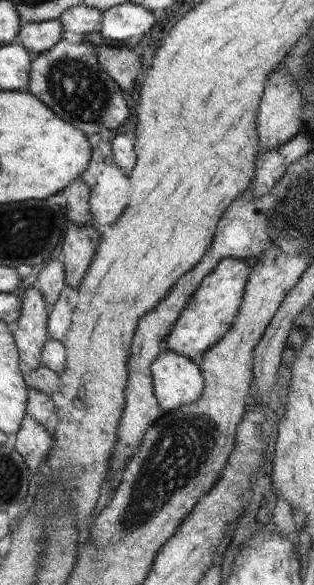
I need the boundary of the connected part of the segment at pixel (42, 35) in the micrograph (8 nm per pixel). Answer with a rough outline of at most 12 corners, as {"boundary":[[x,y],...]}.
{"boundary":[[58,19],[23,22],[17,42],[44,53],[65,33]]}

